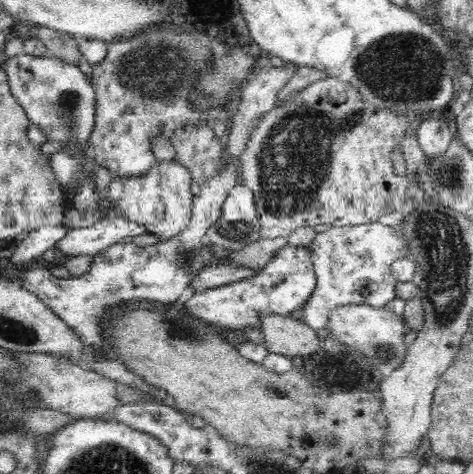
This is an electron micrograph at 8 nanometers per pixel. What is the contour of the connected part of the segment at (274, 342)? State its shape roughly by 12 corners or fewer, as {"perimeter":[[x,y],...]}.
{"perimeter":[[258,312],[268,352],[322,348],[316,331],[288,314]]}

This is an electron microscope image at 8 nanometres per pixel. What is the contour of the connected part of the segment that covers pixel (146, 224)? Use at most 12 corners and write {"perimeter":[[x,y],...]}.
{"perimeter":[[174,159],[111,179],[104,198],[158,243],[188,228],[191,174]]}

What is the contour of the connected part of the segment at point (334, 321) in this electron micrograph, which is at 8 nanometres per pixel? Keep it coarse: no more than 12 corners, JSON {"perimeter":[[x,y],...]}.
{"perimeter":[[370,304],[330,308],[328,334],[371,366],[406,354],[402,316]]}

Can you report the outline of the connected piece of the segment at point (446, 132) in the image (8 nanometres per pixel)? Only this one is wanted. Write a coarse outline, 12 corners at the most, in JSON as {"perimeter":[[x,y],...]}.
{"perimeter":[[433,116],[414,131],[422,150],[446,150],[454,134],[448,120]]}

